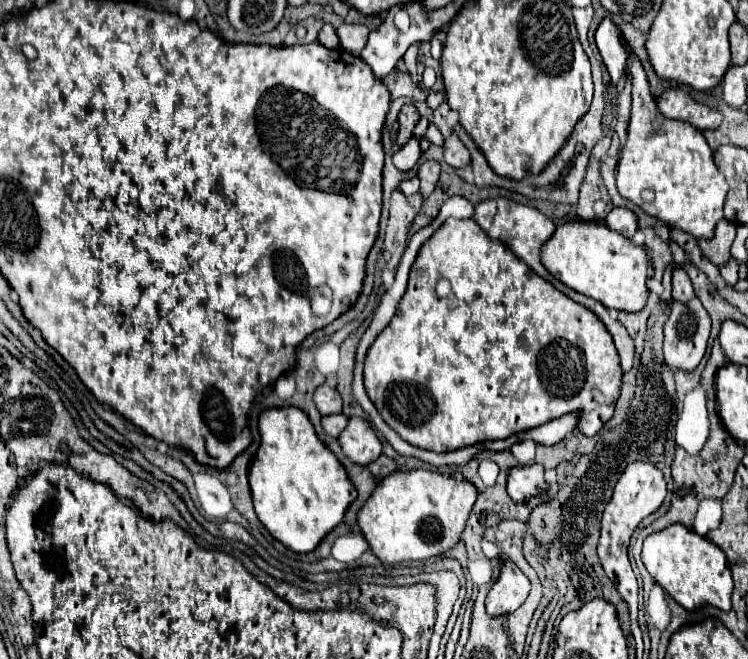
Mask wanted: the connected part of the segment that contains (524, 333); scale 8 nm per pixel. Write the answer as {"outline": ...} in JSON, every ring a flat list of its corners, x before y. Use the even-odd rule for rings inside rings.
{"outline":[[446,219,444,225,422,245,416,263,410,271,408,289,396,309,396,315,392,317,390,325,376,337,372,343,366,365,364,365,364,385,368,391,368,397,384,417,384,421,410,445,416,445,420,449,428,451,454,451,458,447,476,445,480,441,490,439,506,439,510,435,516,435,520,431,544,425,546,421,552,421,556,417,562,417,566,413,584,411,588,413,588,437,598,433,598,427,602,427,614,413,614,403,620,395,622,387,622,367,620,357,616,353,614,341,604,329,602,321,590,311,554,289,548,281,532,273,528,265,518,261,518,257,506,247,500,245,500,241,492,241,480,225,476,225,474,219],[446,279,450,283,450,291,446,295,438,295,438,283]]}

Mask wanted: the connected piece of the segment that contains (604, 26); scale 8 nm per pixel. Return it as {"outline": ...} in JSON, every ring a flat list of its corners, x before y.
{"outline":[[604,17,604,21,596,29,596,45,602,55,602,61,612,77,612,83,618,83,618,79,626,71,628,53,624,53,624,37,620,27,614,23,612,17]]}

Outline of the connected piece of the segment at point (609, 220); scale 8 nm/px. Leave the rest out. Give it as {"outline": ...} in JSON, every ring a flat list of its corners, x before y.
{"outline":[[614,207,608,217,606,217,606,225,612,229,612,231,618,231,622,233,624,237,632,239,634,233,638,231,638,223,636,223,636,215,626,209,626,207]]}

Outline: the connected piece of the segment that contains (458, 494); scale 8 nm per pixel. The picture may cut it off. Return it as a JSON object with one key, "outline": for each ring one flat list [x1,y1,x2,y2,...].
{"outline":[[426,469,396,471,382,479,358,513,358,525,374,555,384,563,424,561,452,549,466,527,476,487,466,479]]}

